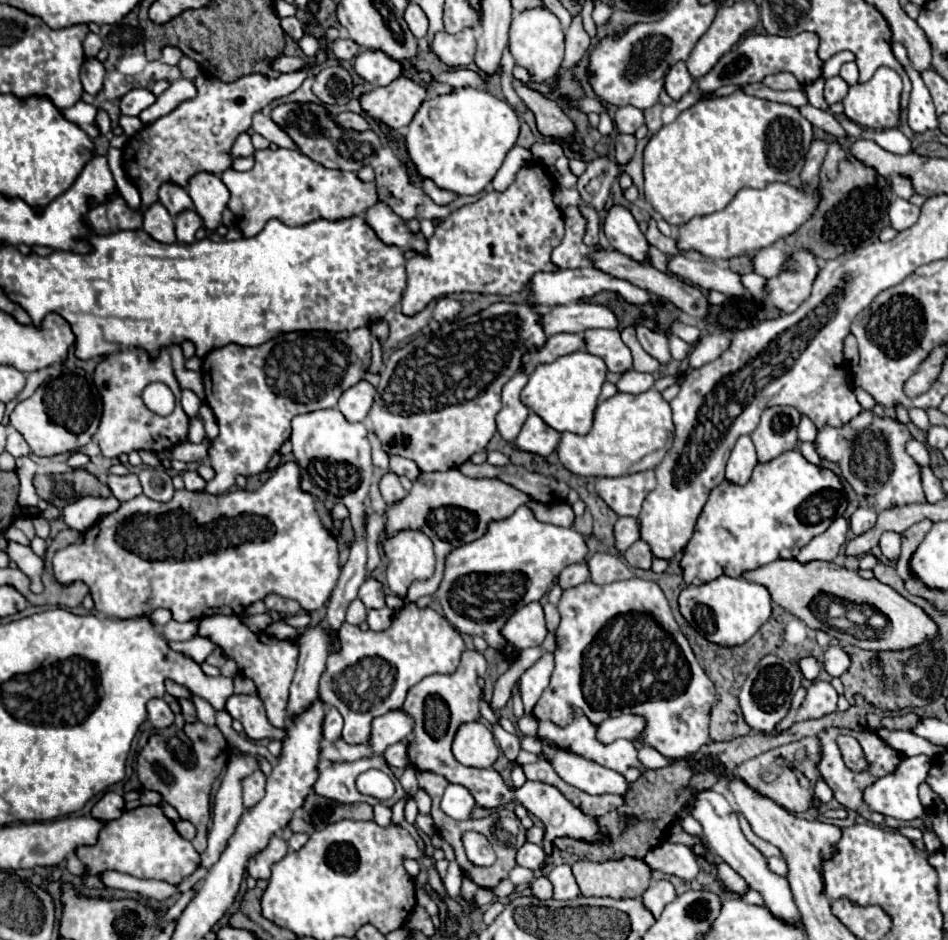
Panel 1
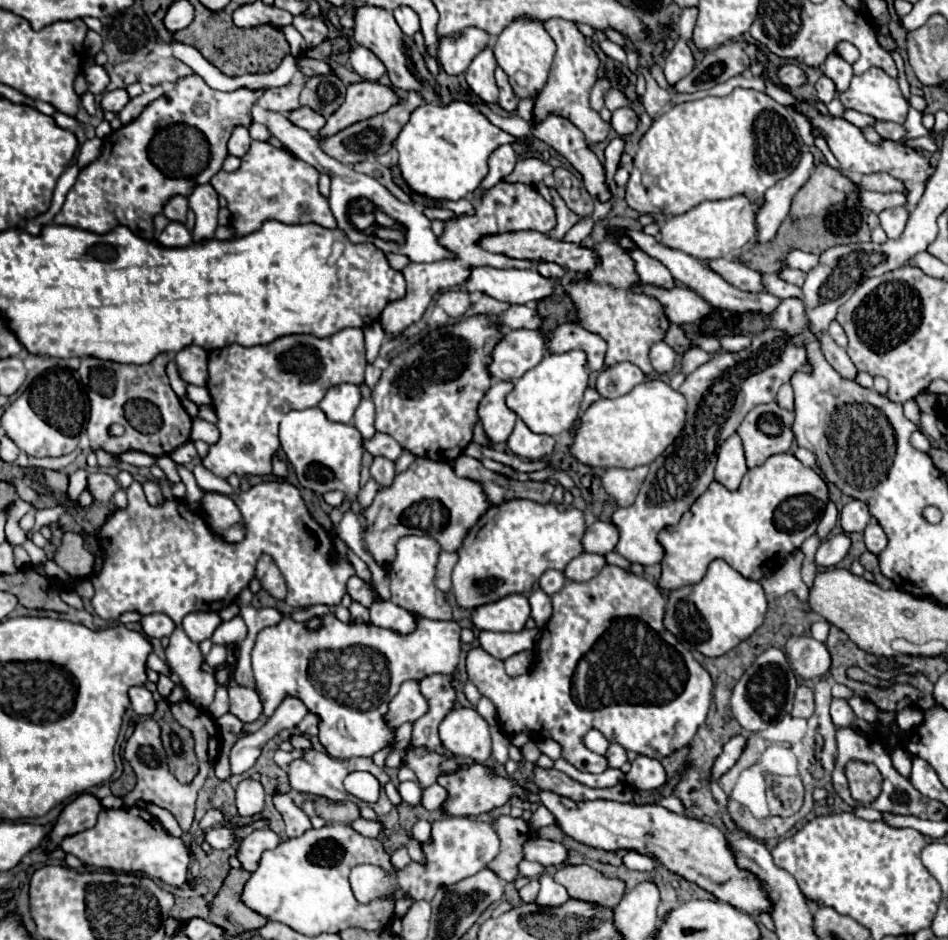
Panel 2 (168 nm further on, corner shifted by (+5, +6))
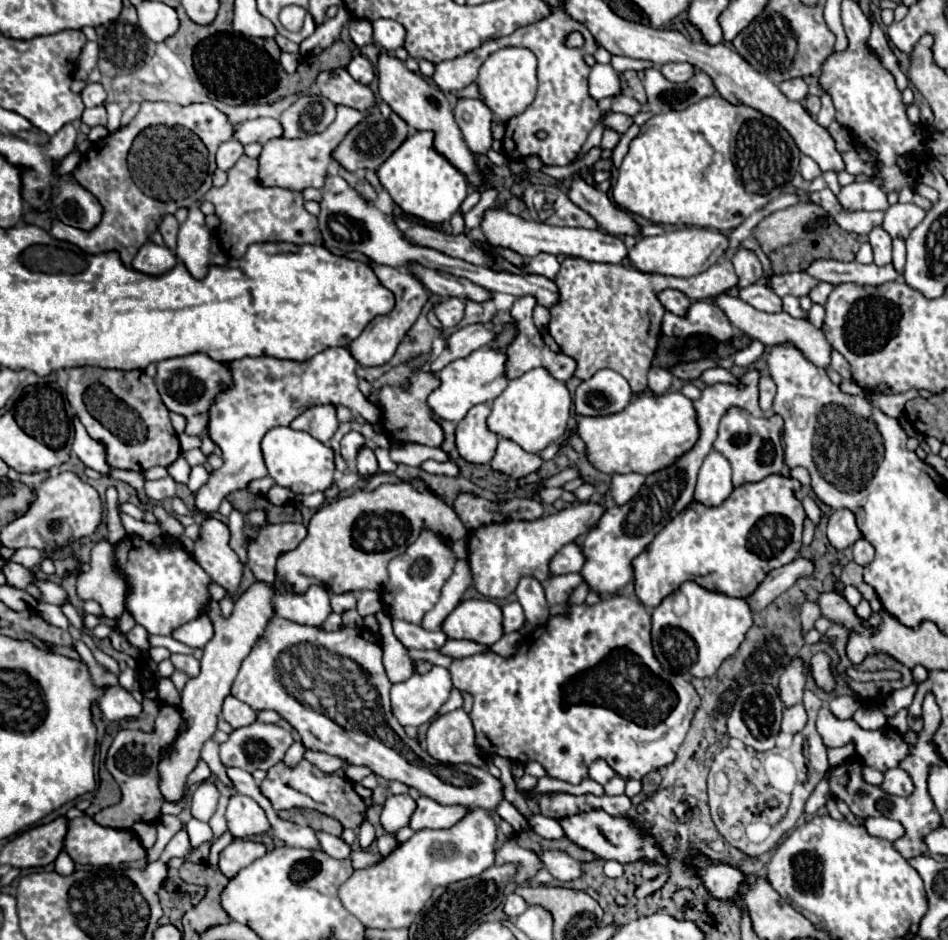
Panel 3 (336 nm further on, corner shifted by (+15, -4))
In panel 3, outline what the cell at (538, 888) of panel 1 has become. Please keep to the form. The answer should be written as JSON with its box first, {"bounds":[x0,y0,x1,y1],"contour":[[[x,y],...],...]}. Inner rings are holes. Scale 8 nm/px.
{"bounds":[504,894,528,918],"contour":[[[510,894],[510,896],[506,898],[506,904],[504,904],[504,914],[506,914],[508,918],[516,918],[516,916],[520,916],[526,908],[528,908],[528,904],[524,902],[524,898],[520,898],[518,894]]]}

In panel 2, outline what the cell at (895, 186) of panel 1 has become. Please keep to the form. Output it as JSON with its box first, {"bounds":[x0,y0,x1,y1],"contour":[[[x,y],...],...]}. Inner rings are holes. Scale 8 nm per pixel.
{"bounds":[860,172,902,192],"contour":[[[878,172],[874,176],[862,176],[860,186],[872,192],[902,192],[902,184],[898,184],[898,180],[886,176],[884,172]]]}

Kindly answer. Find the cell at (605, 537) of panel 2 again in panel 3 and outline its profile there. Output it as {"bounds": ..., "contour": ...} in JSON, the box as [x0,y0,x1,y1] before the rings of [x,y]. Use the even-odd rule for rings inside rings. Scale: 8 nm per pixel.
{"bounds":[548,542,584,576],"contour":[[[572,542],[572,544],[562,546],[554,554],[554,558],[550,560],[548,568],[550,568],[550,576],[560,576],[560,574],[578,572],[582,564],[584,564],[584,556],[580,554],[580,546]]]}

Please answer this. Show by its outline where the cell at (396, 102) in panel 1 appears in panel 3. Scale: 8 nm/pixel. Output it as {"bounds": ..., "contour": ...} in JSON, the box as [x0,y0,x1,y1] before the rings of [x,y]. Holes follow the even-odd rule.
{"bounds":[258,106,364,190],"contour":[[[338,106],[336,120],[320,134],[312,134],[308,138],[300,140],[286,140],[286,138],[272,138],[264,144],[262,154],[258,158],[258,182],[262,186],[278,186],[286,190],[304,190],[308,186],[312,188],[322,188],[328,174],[330,166],[334,162],[332,150],[344,140],[344,136],[364,118],[358,110],[352,110],[348,106]]]}

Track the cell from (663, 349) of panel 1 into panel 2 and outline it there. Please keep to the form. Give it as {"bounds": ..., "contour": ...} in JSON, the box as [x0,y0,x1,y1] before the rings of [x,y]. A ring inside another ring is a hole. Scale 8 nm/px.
{"bounds":[650,340,676,374],"contour":[[[662,340],[658,344],[652,344],[650,348],[650,362],[658,374],[664,374],[674,368],[676,362],[676,352]]]}

